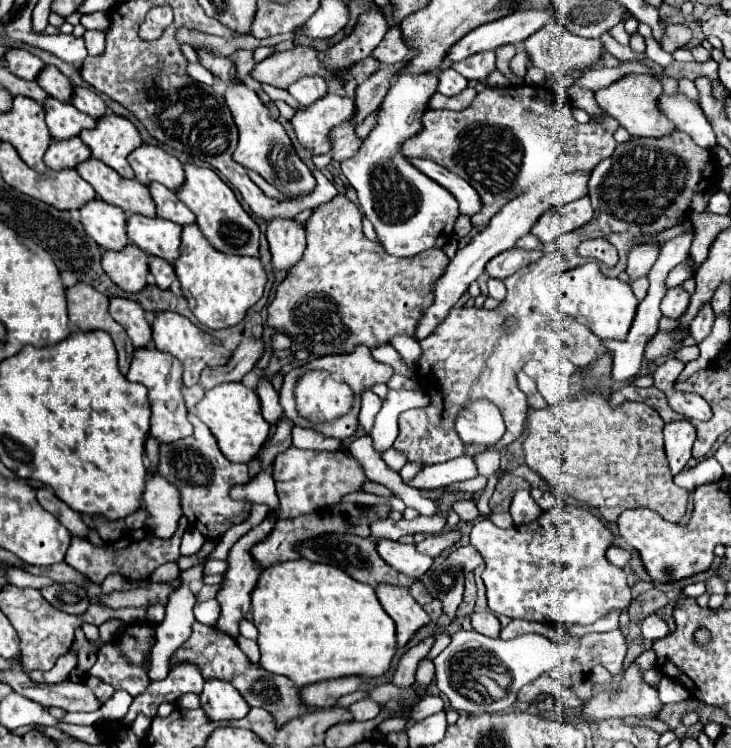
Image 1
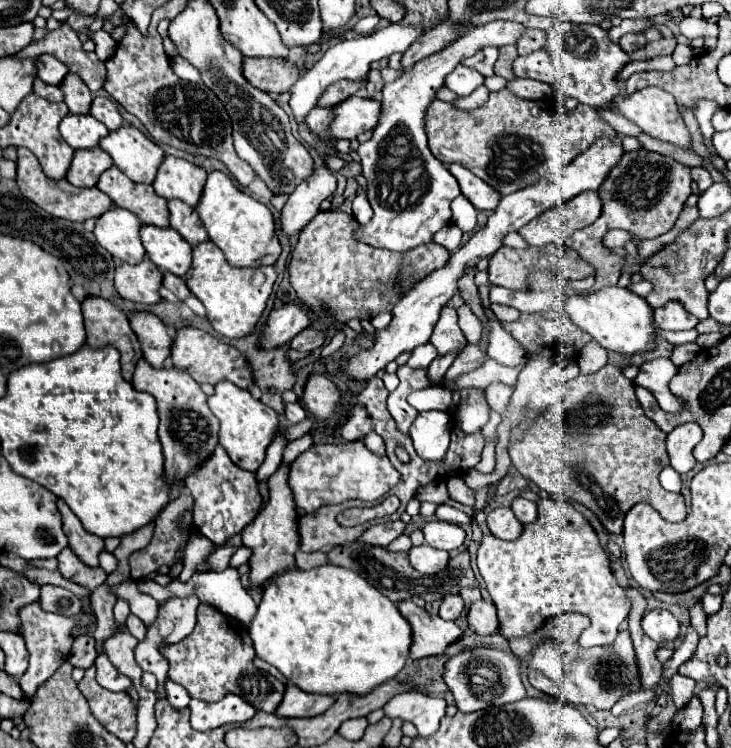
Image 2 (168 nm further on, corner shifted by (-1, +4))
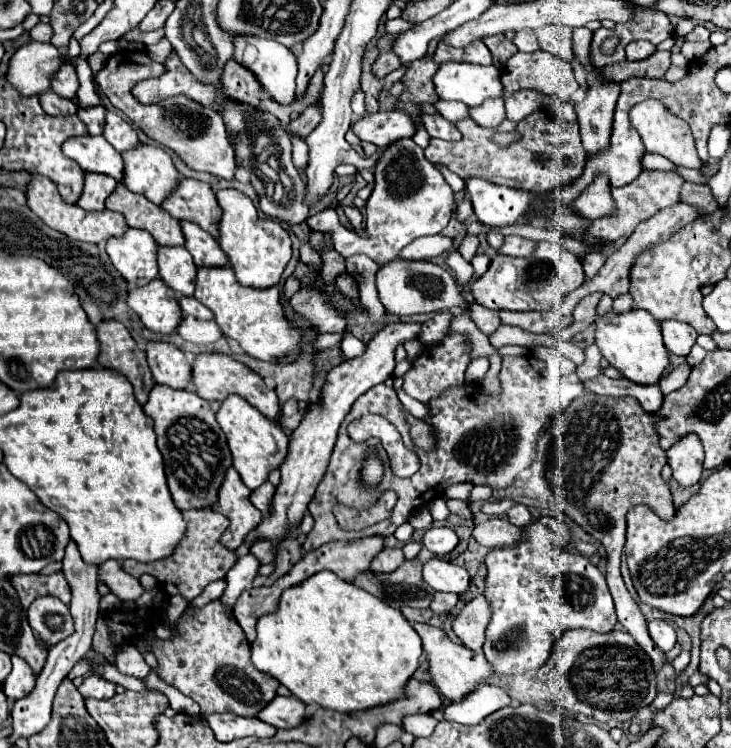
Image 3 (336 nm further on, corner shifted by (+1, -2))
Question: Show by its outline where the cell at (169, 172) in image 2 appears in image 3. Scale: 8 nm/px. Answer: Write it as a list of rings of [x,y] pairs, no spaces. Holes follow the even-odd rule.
[[[179,178],[177,186],[161,202],[161,206],[173,218],[195,222],[213,238],[217,238],[217,222],[221,218],[221,208],[209,184],[193,178]]]

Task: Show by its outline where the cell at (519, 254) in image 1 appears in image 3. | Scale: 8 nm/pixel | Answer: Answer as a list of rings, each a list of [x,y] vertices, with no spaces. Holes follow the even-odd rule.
[[[539,242],[537,250],[527,262],[503,254],[495,254],[487,272],[471,284],[471,294],[475,302],[489,310],[549,310],[559,300],[581,286],[585,272],[581,260],[567,252],[557,242]],[[555,288],[555,294],[553,294]]]

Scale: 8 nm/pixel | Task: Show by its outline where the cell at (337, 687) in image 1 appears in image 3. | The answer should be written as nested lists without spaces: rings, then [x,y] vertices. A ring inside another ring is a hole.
[[[275,696],[269,706],[265,706],[257,718],[275,726],[275,728],[293,728],[299,726],[307,716],[307,706],[297,702],[293,696]]]

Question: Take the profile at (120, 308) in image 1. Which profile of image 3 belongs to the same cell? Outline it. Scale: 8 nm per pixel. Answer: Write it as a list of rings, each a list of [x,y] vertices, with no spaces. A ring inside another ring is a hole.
[[[149,340],[145,352],[153,380],[157,384],[167,384],[171,388],[189,388],[191,364],[175,344]]]

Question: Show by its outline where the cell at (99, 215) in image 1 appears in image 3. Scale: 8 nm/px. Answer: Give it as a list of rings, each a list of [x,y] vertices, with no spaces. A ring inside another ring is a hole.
[[[127,228],[121,238],[109,238],[105,248],[113,266],[129,284],[145,286],[157,278],[157,242],[145,230]]]

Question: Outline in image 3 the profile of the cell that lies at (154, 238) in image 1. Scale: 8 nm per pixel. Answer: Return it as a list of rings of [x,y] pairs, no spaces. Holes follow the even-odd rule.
[[[161,246],[157,250],[157,266],[161,280],[169,288],[173,288],[183,296],[193,296],[197,266],[193,264],[191,254],[183,246],[175,246],[175,248]]]

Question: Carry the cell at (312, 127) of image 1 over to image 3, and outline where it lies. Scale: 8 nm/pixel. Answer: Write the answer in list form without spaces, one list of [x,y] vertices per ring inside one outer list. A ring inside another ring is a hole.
[[[399,110],[367,114],[365,118],[359,118],[351,126],[351,130],[361,140],[377,144],[379,148],[385,148],[399,138],[407,138],[407,136],[415,134],[415,128],[413,128],[413,122],[409,120],[409,116],[401,114]]]

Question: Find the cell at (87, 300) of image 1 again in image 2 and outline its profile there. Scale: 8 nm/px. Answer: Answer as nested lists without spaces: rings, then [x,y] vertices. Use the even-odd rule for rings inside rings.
[[[89,296],[83,304],[83,318],[87,328],[87,344],[91,348],[113,346],[121,352],[123,378],[133,380],[135,364],[143,358],[139,340],[129,326],[129,318],[109,300]]]

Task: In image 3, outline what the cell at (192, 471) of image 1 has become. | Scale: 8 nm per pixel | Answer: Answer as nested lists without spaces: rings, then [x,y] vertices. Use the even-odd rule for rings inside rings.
[[[231,466],[225,472],[225,480],[219,488],[217,502],[211,506],[213,512],[225,514],[225,518],[229,518],[231,522],[225,534],[221,534],[219,538],[219,542],[229,550],[239,548],[245,534],[261,522],[261,512],[251,504],[249,494],[251,490],[241,482],[237,470]]]

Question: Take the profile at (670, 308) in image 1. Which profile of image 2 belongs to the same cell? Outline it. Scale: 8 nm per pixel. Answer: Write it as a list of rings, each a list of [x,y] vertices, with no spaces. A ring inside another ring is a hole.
[[[679,302],[665,304],[663,308],[655,310],[655,326],[661,330],[691,330],[699,324],[695,316],[685,312],[685,308]]]

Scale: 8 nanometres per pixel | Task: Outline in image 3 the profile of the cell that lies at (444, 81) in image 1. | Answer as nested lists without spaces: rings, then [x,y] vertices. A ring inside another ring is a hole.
[[[445,62],[433,76],[441,100],[459,100],[467,106],[479,106],[485,98],[503,96],[501,72],[495,66],[475,66]]]

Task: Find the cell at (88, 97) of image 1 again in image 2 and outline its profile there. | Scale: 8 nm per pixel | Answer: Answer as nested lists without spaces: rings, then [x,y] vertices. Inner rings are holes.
[[[95,98],[91,104],[91,116],[97,118],[99,122],[103,122],[111,132],[119,130],[123,126],[123,118],[117,110],[117,106],[109,100],[109,98]]]

